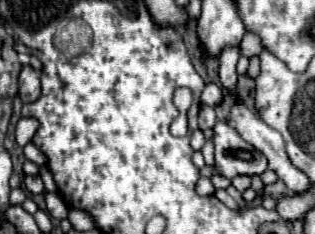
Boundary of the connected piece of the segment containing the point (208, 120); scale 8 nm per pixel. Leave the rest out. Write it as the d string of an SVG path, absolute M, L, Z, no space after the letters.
M202 105L200 117L198 117L198 127L208 129L208 127L214 127L214 123L216 123L216 111L208 105Z

